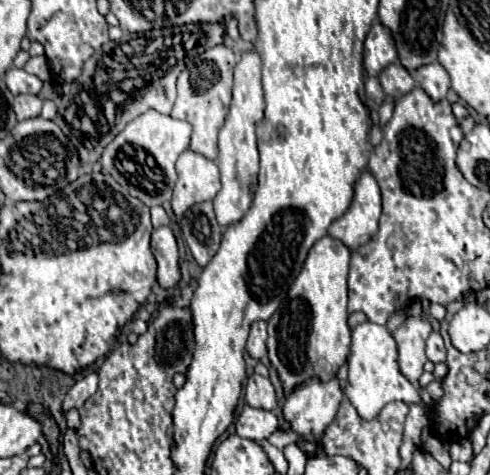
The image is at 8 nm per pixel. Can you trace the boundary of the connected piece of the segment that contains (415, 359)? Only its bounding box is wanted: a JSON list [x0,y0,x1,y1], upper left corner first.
[395,317,431,383]

